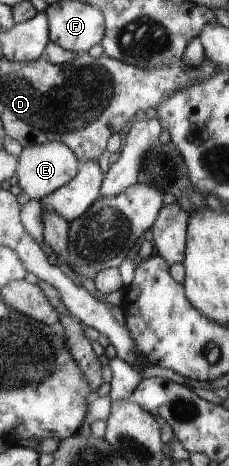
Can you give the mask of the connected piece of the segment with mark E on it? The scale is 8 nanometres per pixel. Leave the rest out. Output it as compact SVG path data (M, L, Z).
M53 141L31 145L22 149L18 157L17 178L19 187L31 200L40 201L44 196L75 179L80 172L81 164L80 158L76 156L73 149L61 142Z

